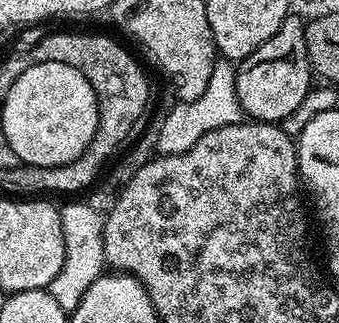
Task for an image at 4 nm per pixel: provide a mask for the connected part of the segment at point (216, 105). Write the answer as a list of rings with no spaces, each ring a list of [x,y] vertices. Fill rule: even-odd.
[[[225,59],[215,60],[212,67],[212,79],[208,79],[208,87],[204,87],[204,95],[200,99],[175,104],[175,109],[158,125],[157,152],[162,155],[180,155],[188,151],[208,131],[216,131],[220,127],[237,125],[243,120],[244,114],[234,82],[235,66]]]

